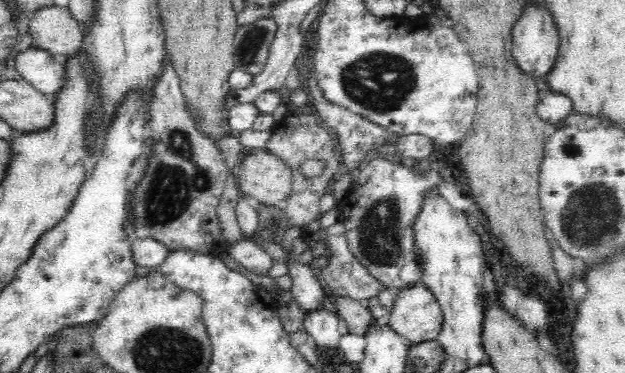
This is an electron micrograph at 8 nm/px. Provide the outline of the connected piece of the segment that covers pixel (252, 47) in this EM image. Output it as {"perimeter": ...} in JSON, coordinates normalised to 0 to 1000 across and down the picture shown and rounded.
{"perimeter":[[[418,48],[405,62],[382,70],[374,94],[373,174],[403,204],[418,196],[443,64],[437,48]]]}

